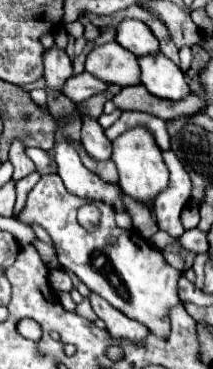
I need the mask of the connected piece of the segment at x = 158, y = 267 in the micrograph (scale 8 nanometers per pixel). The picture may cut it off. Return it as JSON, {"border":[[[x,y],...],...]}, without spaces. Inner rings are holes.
{"border":[[[59,175],[41,177],[39,183],[29,191],[27,205],[21,213],[21,221],[27,225],[41,225],[53,245],[59,263],[73,271],[91,291],[109,301],[115,309],[123,311],[127,317],[141,321],[155,335],[169,335],[169,307],[181,303],[177,297],[179,271],[169,267],[155,247],[143,239],[135,229],[121,229],[113,219],[115,209],[103,201],[83,199],[69,193]],[[85,203],[93,203],[101,211],[97,229],[87,231],[77,221],[77,209]]]}

